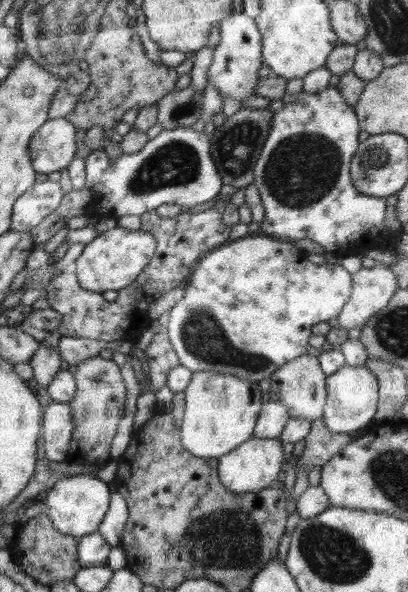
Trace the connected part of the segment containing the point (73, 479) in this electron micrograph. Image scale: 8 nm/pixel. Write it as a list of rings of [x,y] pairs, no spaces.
[[[90,473],[62,478],[48,489],[46,513],[58,531],[79,539],[97,531],[109,508],[110,490],[109,484]]]

